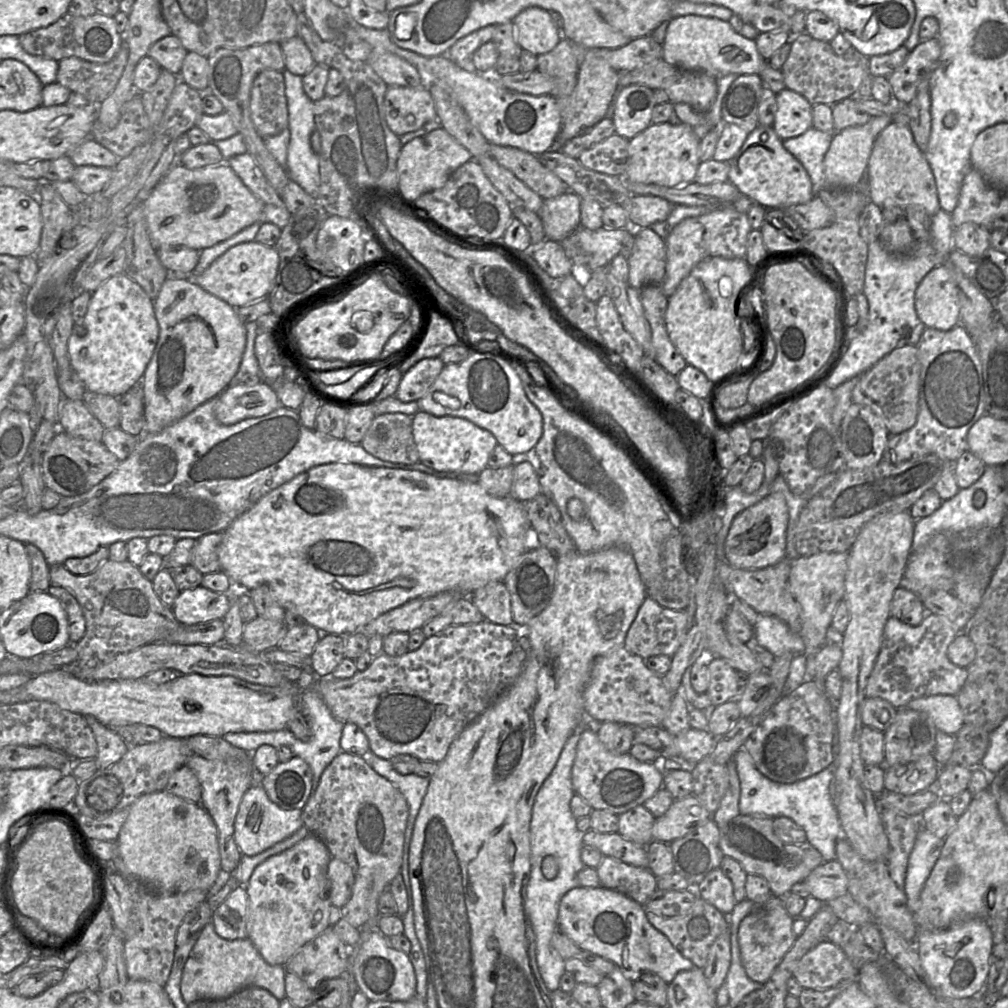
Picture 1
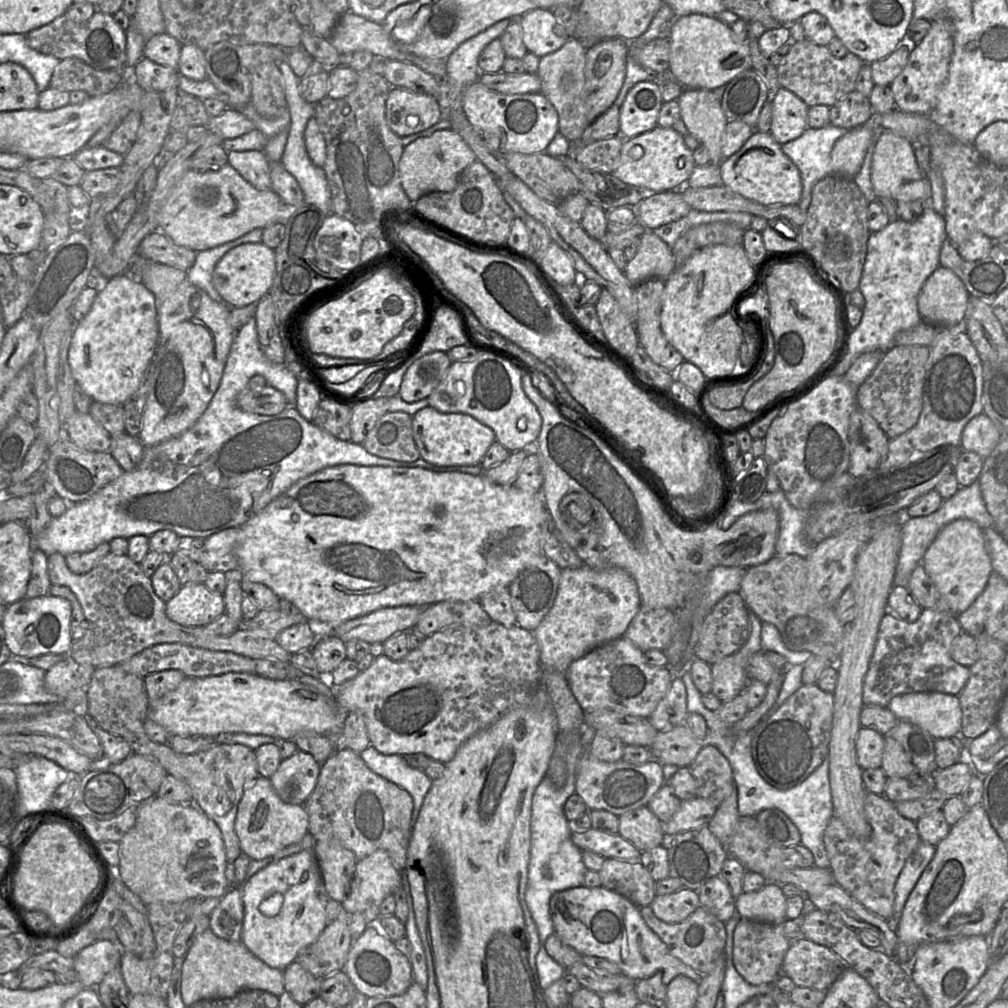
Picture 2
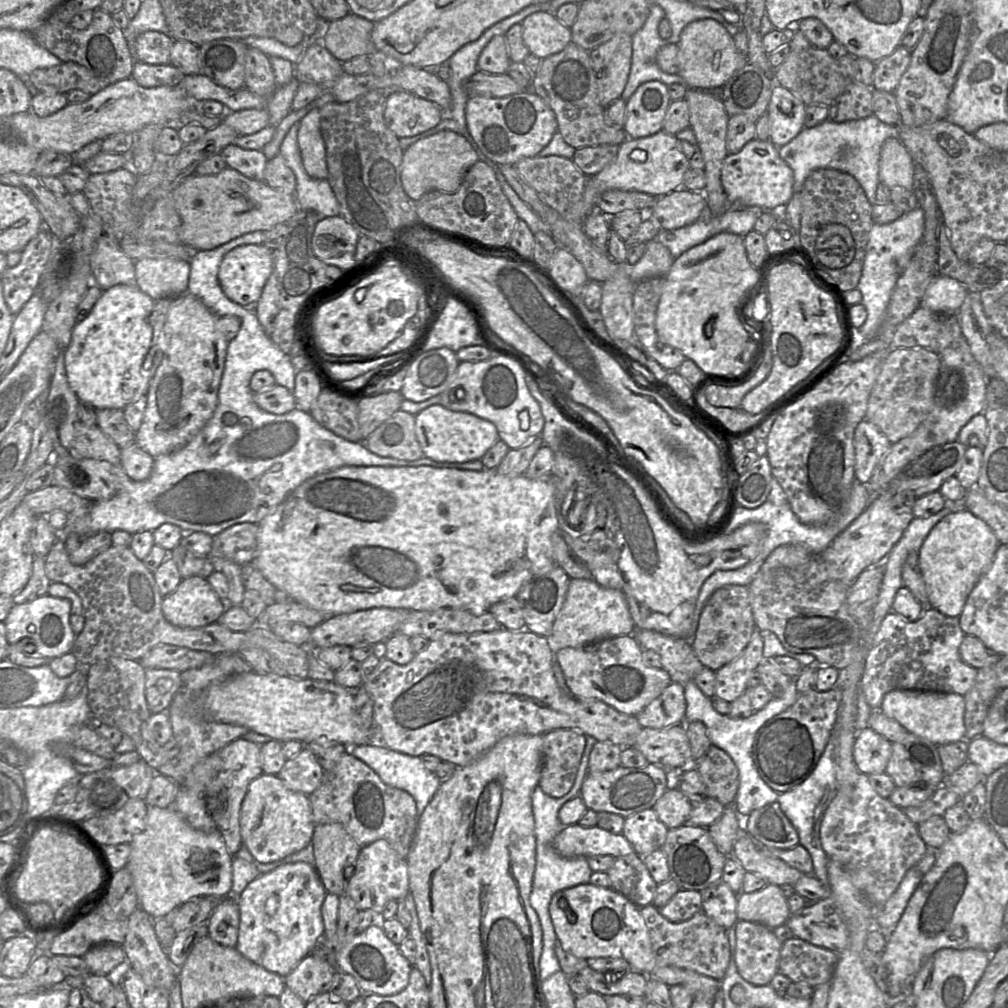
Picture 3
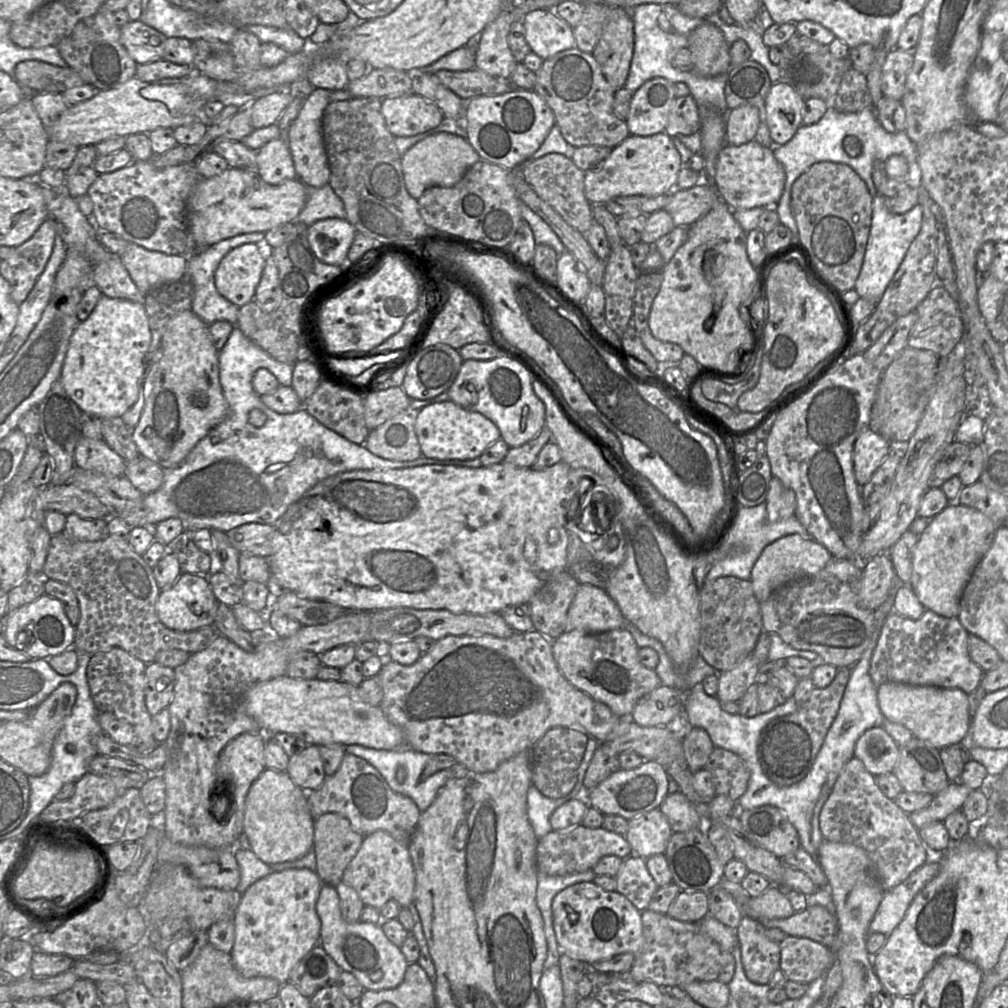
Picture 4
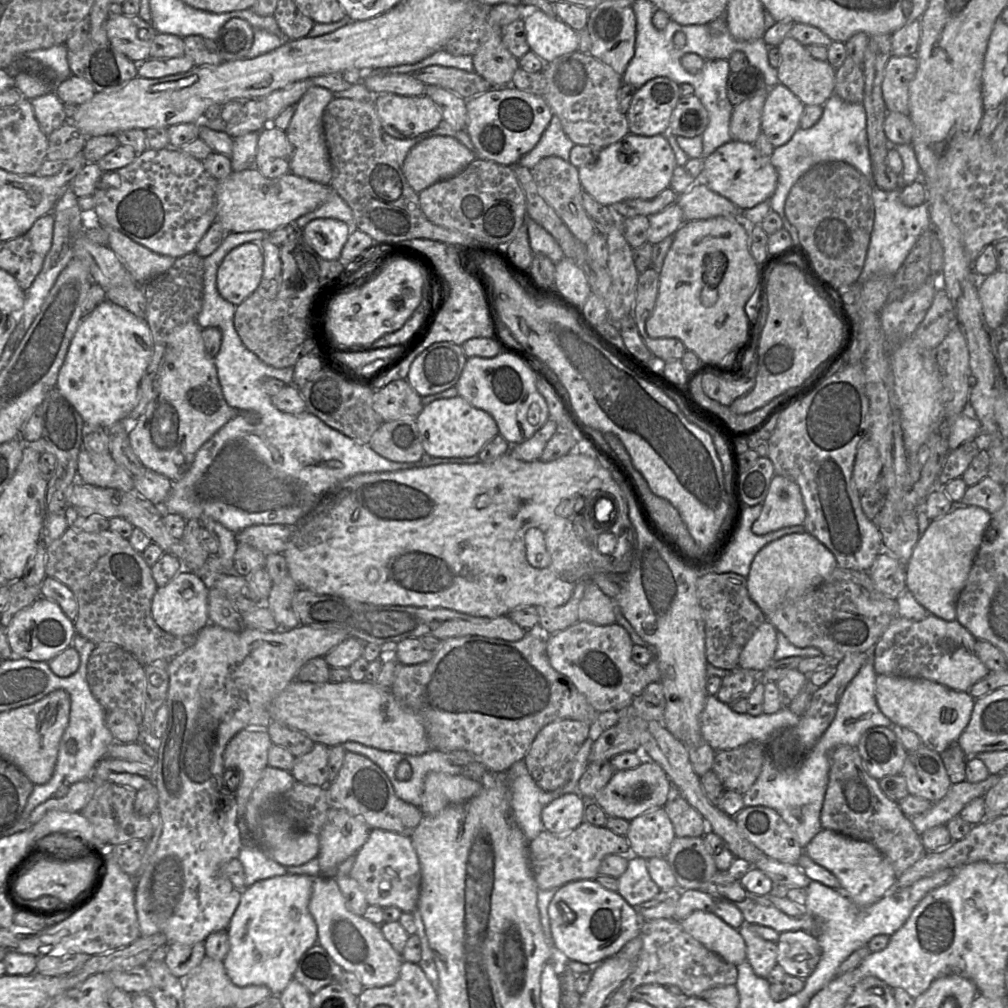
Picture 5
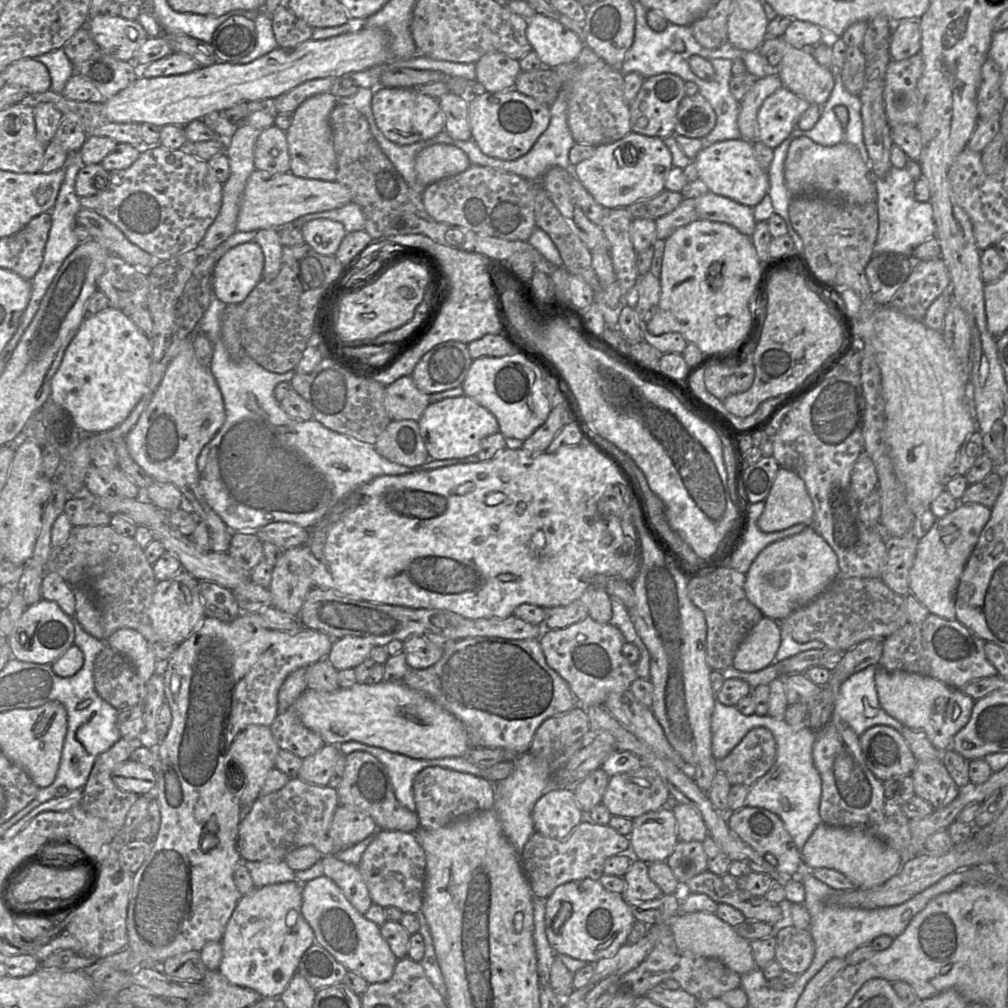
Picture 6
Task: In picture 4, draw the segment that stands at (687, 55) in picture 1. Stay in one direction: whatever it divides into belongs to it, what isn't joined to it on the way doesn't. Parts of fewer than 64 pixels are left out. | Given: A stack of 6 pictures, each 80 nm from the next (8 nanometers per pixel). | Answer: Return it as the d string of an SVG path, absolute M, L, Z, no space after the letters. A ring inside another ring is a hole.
M713 24L696 28L688 38L687 49L691 52L693 69L703 77L727 74L731 65L729 49L723 33Z

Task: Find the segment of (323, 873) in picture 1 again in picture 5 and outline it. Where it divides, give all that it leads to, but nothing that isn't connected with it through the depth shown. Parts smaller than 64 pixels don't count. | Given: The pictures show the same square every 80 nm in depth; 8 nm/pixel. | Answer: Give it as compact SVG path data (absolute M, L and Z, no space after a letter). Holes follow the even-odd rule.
M287 873L260 880L242 891L227 928L230 949L223 960L236 986L266 986L279 995L294 978L300 958L318 941L317 924L308 909L312 883L307 875Z

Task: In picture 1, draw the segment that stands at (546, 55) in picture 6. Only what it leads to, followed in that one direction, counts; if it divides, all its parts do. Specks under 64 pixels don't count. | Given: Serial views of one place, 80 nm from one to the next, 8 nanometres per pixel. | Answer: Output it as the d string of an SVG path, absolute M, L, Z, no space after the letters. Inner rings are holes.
M540 7L526 8L512 22L517 43L535 56L551 51L562 39L561 29L556 26L550 13Z

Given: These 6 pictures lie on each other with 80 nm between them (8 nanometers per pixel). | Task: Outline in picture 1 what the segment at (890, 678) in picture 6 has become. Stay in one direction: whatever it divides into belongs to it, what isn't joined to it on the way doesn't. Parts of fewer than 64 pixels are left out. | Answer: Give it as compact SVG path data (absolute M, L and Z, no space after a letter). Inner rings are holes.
M932 695L911 700L907 708L926 712L937 728L950 735L956 735L963 725L963 714L956 696Z

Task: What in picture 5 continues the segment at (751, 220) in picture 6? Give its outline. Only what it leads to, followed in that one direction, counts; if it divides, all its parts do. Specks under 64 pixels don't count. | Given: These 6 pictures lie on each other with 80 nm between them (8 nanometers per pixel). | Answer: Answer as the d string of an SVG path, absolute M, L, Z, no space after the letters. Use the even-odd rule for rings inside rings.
M698 184L679 194L676 203L686 221L704 220L716 216L739 217L741 210L730 200L711 190L706 184Z

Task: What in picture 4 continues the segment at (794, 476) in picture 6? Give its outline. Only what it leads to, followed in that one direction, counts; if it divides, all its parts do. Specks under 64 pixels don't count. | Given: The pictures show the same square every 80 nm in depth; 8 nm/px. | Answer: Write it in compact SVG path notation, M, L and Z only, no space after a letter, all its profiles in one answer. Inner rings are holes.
M772 476L765 499L767 521L775 523L795 515L797 500L795 492Z

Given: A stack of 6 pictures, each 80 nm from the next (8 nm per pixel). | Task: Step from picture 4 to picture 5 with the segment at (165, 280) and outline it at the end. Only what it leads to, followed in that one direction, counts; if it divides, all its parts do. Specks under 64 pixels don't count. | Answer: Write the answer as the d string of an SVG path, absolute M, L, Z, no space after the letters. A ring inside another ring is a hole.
M112 227L103 228L108 235L108 247L121 259L139 285L166 272L177 259L157 254Z

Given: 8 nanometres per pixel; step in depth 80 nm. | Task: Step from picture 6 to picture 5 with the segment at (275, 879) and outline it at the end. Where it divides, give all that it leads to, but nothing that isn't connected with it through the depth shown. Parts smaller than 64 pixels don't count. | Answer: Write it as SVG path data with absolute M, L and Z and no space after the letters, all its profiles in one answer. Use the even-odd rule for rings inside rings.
M255 844L242 845L237 859L244 868L246 888L260 880L288 873L287 867L276 862Z

